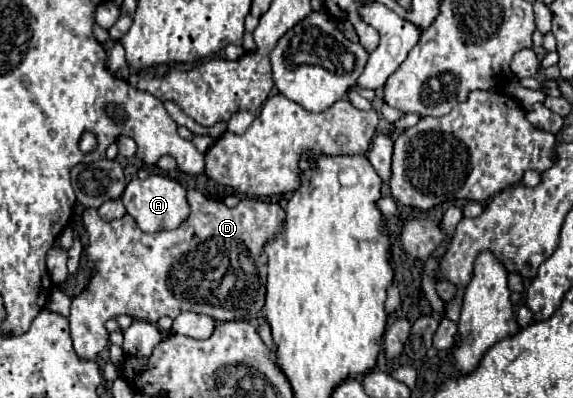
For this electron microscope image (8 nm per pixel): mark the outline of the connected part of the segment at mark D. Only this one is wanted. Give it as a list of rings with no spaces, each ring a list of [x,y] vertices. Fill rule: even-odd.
[[[189,190],[187,192],[187,202],[189,202],[189,216],[187,220],[177,228],[177,230],[161,230],[161,232],[155,232],[155,234],[147,234],[143,230],[137,228],[135,220],[125,214],[123,218],[119,220],[101,220],[97,210],[95,208],[85,208],[83,210],[83,224],[85,224],[85,230],[89,234],[89,246],[87,246],[87,258],[95,262],[97,266],[97,274],[93,276],[93,280],[89,282],[89,286],[71,302],[71,316],[69,316],[69,324],[71,324],[71,338],[73,338],[73,348],[77,352],[79,358],[97,358],[97,354],[109,344],[109,332],[105,330],[105,322],[117,314],[127,314],[135,320],[149,320],[149,322],[157,322],[161,316],[171,316],[171,318],[177,318],[179,312],[183,312],[185,308],[189,310],[195,310],[195,312],[201,312],[201,314],[209,314],[211,318],[219,320],[219,322],[227,322],[227,320],[253,320],[261,308],[265,306],[265,282],[267,282],[267,254],[265,254],[265,244],[273,242],[275,236],[279,234],[281,230],[281,224],[285,220],[285,210],[279,206],[279,204],[267,204],[267,202],[261,202],[261,200],[251,200],[251,198],[243,198],[235,208],[227,208],[223,202],[217,202],[217,200],[211,200],[207,196],[203,196],[201,192],[197,190]]]

